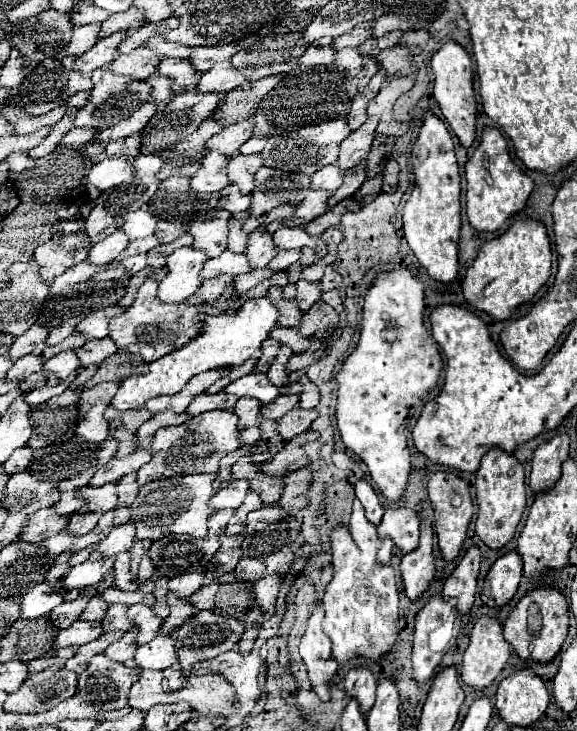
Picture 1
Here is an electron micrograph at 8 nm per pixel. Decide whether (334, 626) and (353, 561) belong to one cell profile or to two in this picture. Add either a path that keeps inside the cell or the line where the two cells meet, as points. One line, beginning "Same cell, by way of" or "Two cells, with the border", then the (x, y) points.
Same cell, by way of (342, 596)

